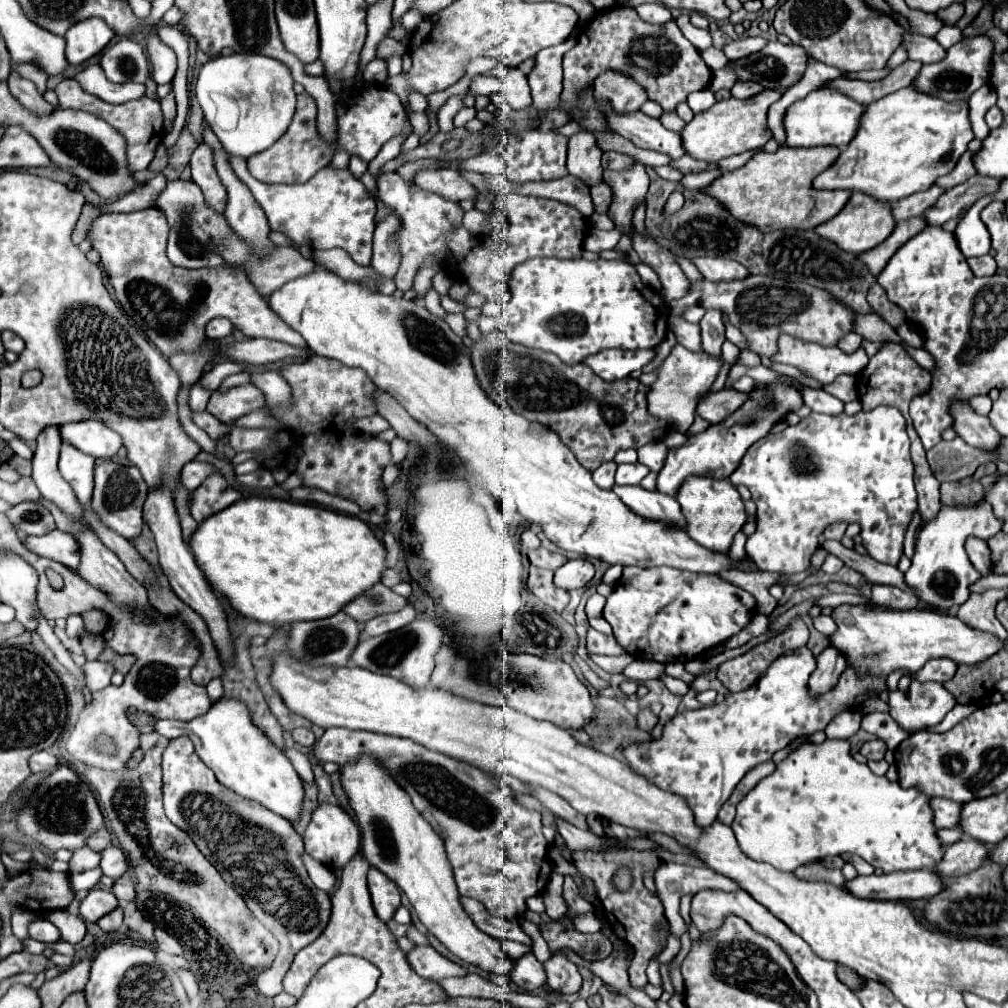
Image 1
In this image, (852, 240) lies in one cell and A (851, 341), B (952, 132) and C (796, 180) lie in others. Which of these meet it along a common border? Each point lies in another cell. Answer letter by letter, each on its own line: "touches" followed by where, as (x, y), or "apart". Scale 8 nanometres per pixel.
A: apart
B: touches (872, 196)
C: touches (836, 214)

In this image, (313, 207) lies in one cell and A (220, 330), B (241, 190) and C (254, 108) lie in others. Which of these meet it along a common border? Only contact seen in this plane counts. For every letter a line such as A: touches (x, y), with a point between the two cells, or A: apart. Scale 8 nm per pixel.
A: apart
B: touches (250, 192)
C: touches (238, 156)

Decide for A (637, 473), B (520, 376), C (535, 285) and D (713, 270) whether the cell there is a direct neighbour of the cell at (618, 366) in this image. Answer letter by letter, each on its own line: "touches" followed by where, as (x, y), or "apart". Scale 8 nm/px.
A: apart
B: touches (600, 376)
C: touches (619, 348)
D: apart

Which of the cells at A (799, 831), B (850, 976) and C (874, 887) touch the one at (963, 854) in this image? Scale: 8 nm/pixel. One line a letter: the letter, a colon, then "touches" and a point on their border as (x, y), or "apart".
A: touches (941, 858)
B: apart
C: touches (939, 873)

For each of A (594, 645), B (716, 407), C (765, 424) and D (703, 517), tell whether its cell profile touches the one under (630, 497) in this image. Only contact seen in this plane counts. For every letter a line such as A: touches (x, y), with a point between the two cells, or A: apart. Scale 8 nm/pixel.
A: apart
B: apart
C: touches (665, 493)
D: touches (681, 510)

